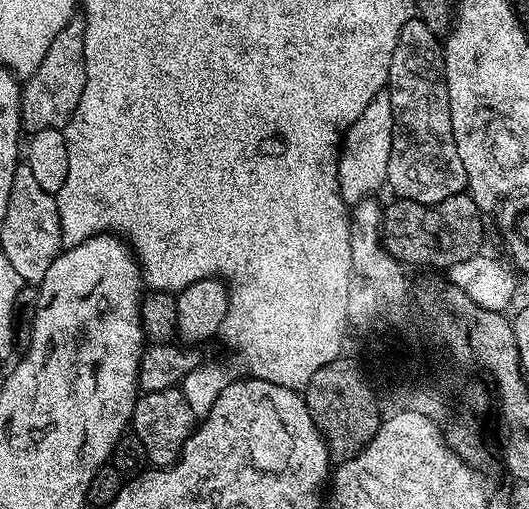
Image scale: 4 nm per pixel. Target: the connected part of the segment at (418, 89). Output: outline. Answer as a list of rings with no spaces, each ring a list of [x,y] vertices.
[[[414,17],[407,21],[399,33],[398,44],[395,45],[395,53],[391,53],[391,69],[389,70],[387,94],[393,106],[393,144],[391,145],[391,157],[387,165],[388,190],[393,190],[392,194],[398,199],[410,199],[411,201],[419,201],[420,203],[438,203],[452,195],[462,194],[466,190],[469,178],[467,177],[467,169],[463,169],[463,161],[459,158],[459,149],[455,145],[455,133],[451,129],[451,101],[449,100],[447,81],[445,80],[445,52],[443,50],[443,43],[435,32],[427,29],[427,25],[420,17]]]

